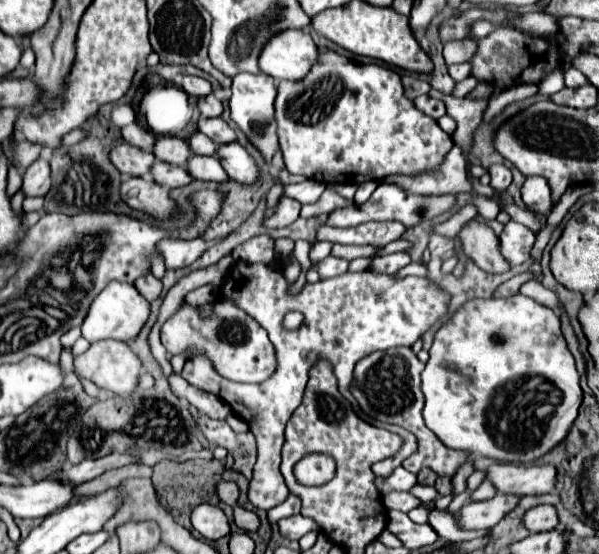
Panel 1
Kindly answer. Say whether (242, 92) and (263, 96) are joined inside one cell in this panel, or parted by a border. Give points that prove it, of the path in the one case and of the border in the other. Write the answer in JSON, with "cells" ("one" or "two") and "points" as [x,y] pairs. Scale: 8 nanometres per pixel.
{"cells":"one","points":[[262,97]]}

